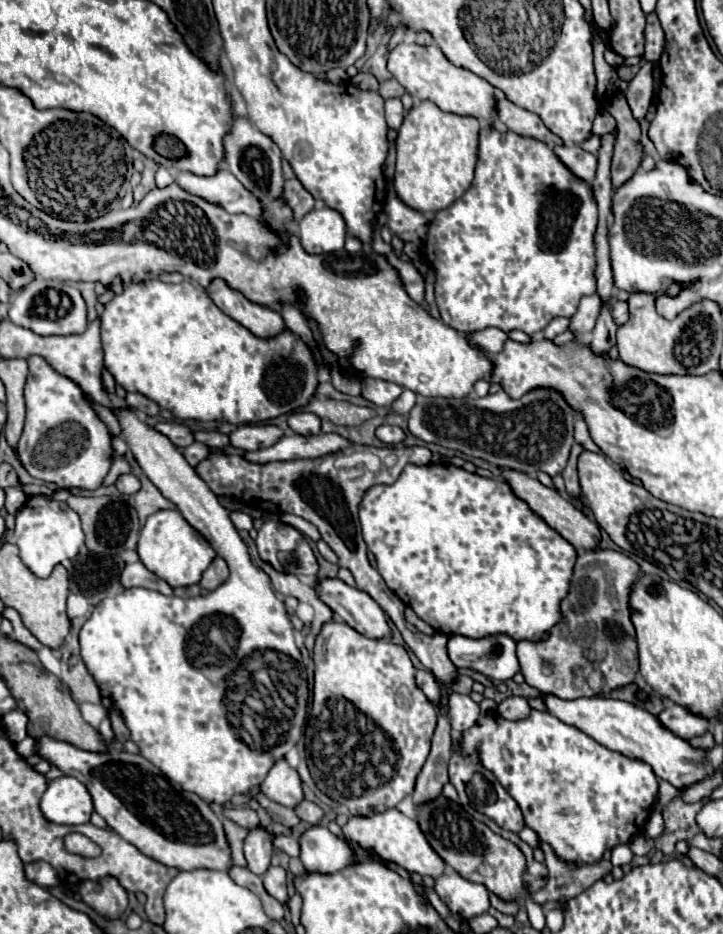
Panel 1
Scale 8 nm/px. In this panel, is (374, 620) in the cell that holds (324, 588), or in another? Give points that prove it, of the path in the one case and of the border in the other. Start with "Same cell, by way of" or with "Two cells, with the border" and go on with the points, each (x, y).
Same cell, by way of (345, 589), (365, 619)

